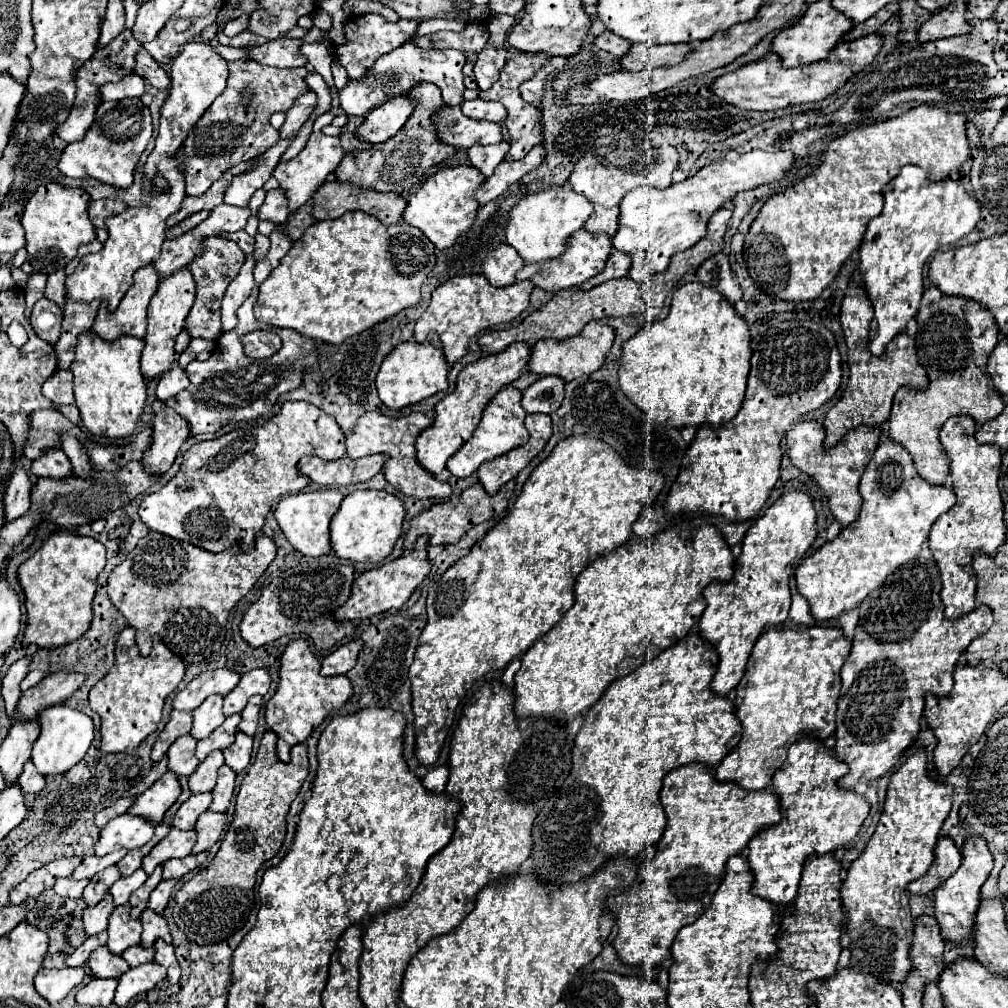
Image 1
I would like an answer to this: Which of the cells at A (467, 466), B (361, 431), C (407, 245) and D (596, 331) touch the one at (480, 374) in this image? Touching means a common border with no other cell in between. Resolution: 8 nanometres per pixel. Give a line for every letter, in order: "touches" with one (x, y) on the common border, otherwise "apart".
A: touches (476, 425)
B: touches (416, 450)
C: apart
D: touches (529, 357)

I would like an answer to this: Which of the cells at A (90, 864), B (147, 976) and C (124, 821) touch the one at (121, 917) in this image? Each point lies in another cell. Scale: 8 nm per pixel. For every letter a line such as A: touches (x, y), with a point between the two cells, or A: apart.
A: apart
B: apart
C: apart

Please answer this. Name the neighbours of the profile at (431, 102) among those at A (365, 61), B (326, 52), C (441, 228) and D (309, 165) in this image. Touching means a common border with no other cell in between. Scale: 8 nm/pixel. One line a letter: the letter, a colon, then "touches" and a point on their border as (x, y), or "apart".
A: apart
B: apart
C: touches (415, 188)
D: touches (337, 166)

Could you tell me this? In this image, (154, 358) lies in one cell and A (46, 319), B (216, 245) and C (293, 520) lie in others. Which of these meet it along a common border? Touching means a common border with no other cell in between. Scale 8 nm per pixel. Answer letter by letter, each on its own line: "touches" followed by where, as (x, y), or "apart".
A: apart
B: touches (194, 297)
C: apart

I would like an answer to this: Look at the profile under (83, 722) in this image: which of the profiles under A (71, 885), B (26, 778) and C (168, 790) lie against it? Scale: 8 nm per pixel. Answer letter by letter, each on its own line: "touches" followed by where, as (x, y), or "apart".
A: apart
B: touches (36, 768)
C: apart

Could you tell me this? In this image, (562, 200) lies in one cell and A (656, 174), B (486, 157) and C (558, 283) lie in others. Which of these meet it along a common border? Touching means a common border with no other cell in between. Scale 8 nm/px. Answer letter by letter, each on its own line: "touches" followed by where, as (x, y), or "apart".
A: touches (586, 198)
B: apart
C: touches (559, 254)

